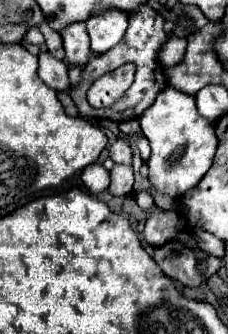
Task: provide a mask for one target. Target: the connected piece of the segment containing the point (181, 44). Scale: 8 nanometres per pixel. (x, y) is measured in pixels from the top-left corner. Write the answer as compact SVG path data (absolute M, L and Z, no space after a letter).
M170 37L170 41L164 45L164 49L160 51L160 61L164 65L176 65L182 61L186 51L186 39L184 37Z

